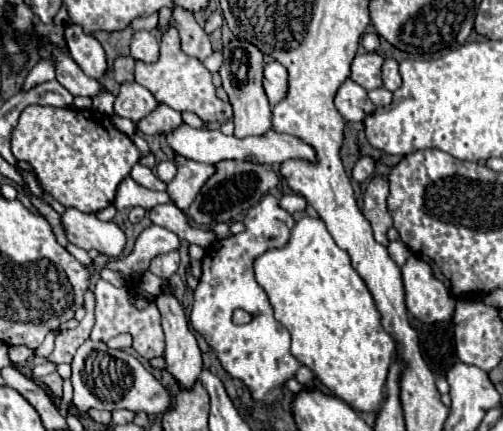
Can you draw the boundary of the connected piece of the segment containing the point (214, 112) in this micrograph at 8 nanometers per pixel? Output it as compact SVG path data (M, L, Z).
M169 26L161 40L161 56L155 64L137 62L135 64L135 80L145 86L161 104L177 112L195 112L203 122L225 122L233 116L233 108L229 102L221 102L215 94L215 86L211 82L211 72L191 56L185 56L179 48L179 34L173 26Z

